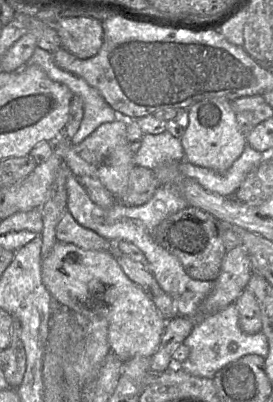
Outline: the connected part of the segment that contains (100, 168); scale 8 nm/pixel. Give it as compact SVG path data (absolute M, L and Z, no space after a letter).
M119 117L113 122L101 124L81 143L70 148L64 162L77 178L97 178L114 197L119 197L125 192L129 173L135 165L134 154L127 139L127 120Z

